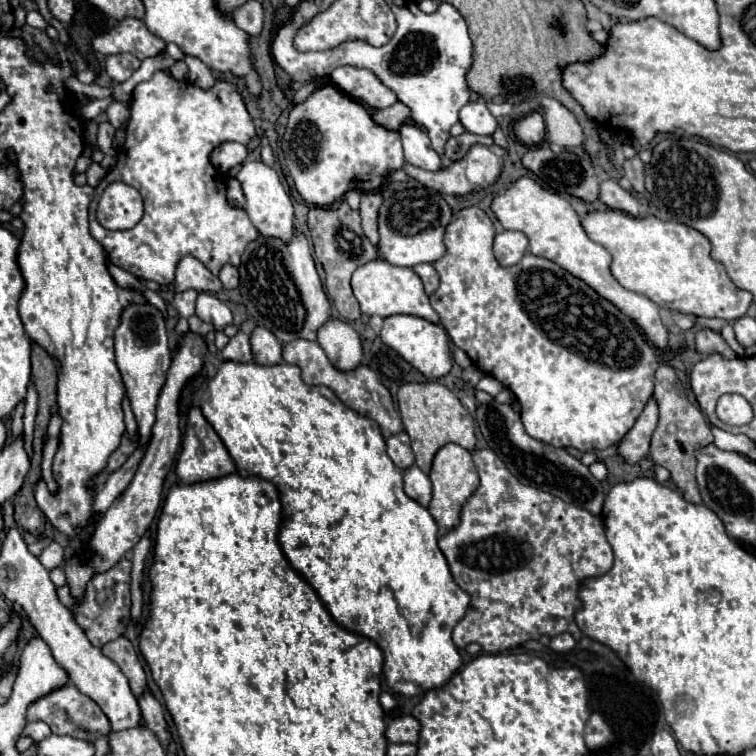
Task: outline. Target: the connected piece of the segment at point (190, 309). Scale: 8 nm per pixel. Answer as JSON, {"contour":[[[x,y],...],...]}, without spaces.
{"contour":[[[189,290],[189,292],[179,292],[175,294],[175,300],[173,300],[173,306],[177,308],[177,312],[183,316],[183,318],[189,318],[195,314],[195,300],[197,300],[197,292]]]}

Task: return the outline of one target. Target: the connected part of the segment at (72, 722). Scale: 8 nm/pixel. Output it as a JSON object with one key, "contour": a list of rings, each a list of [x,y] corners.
{"contour":[[[67,684],[65,688],[59,688],[57,692],[51,692],[45,696],[45,700],[37,700],[37,704],[29,706],[27,722],[43,720],[49,724],[53,734],[69,734],[83,740],[97,740],[103,734],[109,734],[109,720],[101,712],[101,708],[85,694],[81,694],[73,684]]]}

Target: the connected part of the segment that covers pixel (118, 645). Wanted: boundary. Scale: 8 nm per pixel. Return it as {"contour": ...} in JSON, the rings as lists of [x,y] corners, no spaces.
{"contour":[[[121,636],[105,644],[101,652],[121,668],[121,672],[127,676],[131,684],[131,690],[135,692],[135,696],[139,696],[145,690],[145,672],[143,672],[143,666],[139,664],[133,644],[125,636]]]}

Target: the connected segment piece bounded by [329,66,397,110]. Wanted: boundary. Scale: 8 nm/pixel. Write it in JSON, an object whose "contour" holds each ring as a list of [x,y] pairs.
{"contour":[[[341,66],[335,68],[329,76],[329,80],[351,98],[367,104],[373,110],[389,108],[397,102],[397,96],[391,88],[387,88],[373,72],[353,66]]]}

